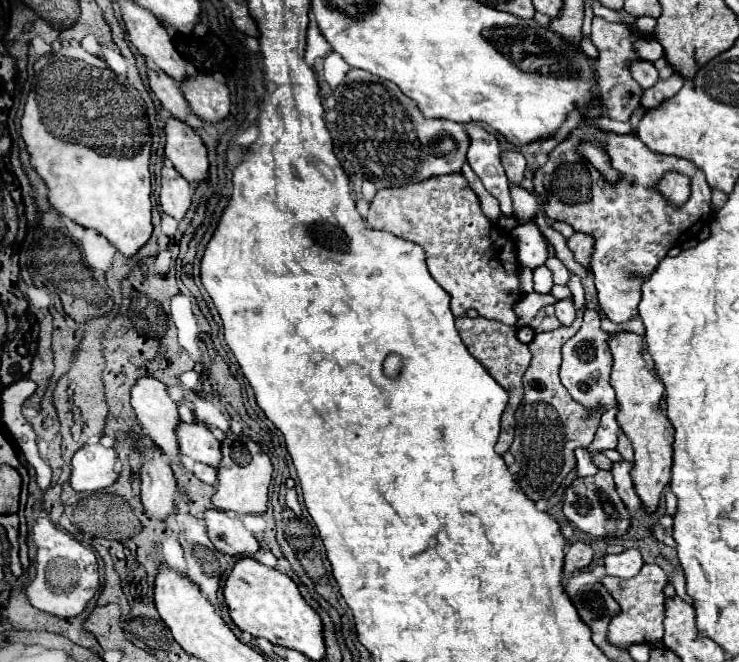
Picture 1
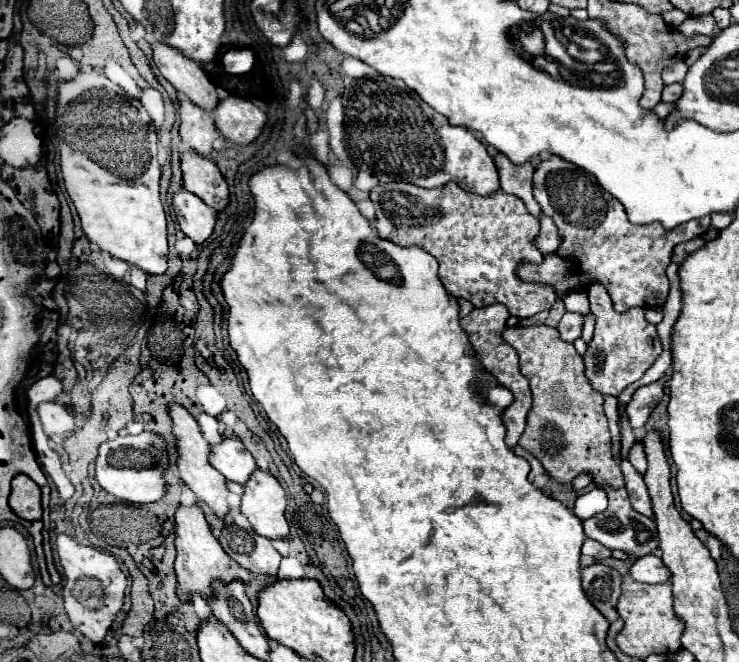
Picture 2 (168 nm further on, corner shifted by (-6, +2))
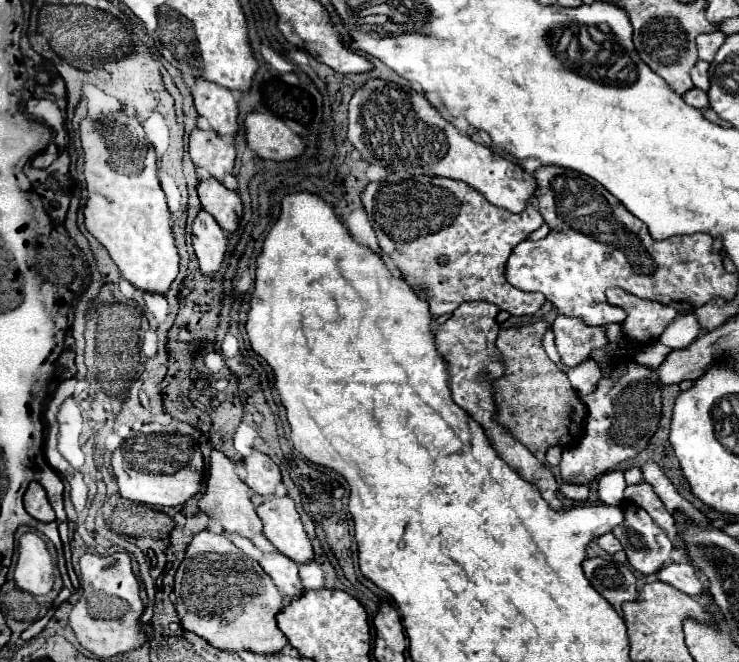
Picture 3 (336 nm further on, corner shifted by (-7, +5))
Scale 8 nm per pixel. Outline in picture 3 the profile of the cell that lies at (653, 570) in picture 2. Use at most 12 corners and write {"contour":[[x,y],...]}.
{"contour":[[690,563],[662,565],[654,577],[690,597],[704,581]]}

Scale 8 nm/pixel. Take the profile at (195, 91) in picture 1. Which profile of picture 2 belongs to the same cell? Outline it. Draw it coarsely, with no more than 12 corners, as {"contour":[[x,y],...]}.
{"contour":[[229,96],[213,110],[217,130],[247,146],[261,136],[267,114]]}

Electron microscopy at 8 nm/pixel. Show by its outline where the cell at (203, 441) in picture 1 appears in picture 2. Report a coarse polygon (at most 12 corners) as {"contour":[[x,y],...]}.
{"contour":[[239,440],[211,446],[211,464],[245,484],[257,470]]}

